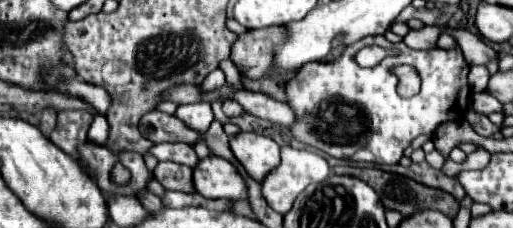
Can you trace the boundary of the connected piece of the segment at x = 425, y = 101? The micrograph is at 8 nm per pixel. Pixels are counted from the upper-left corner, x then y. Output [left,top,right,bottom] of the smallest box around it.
[286,36,470,164]

